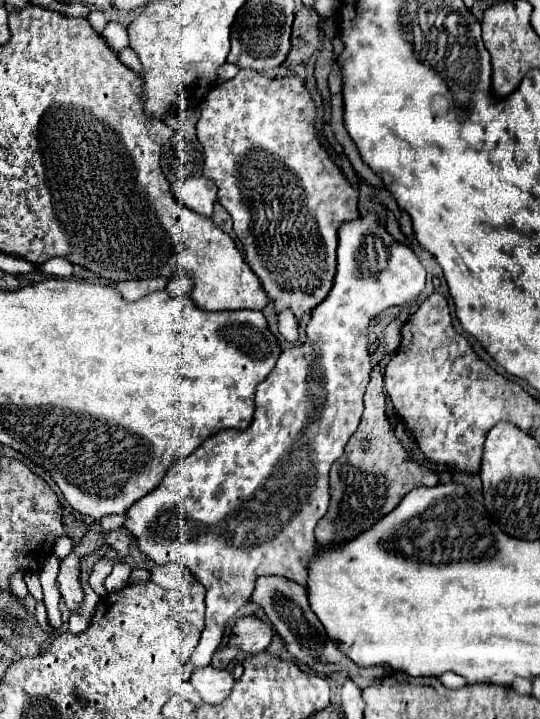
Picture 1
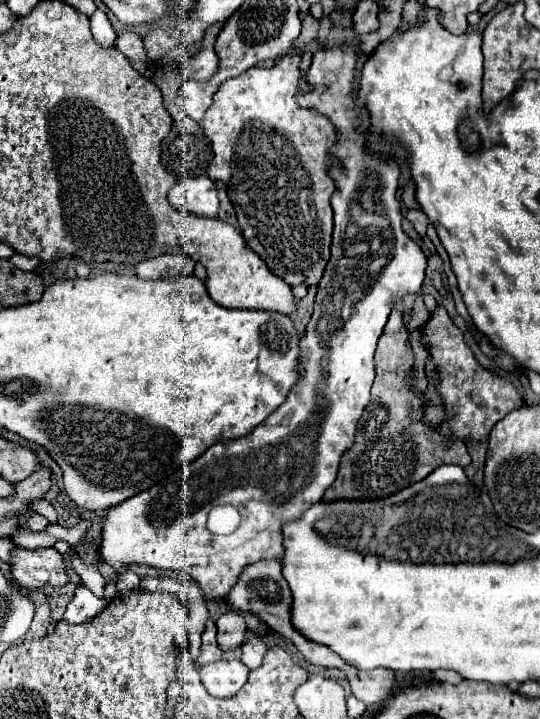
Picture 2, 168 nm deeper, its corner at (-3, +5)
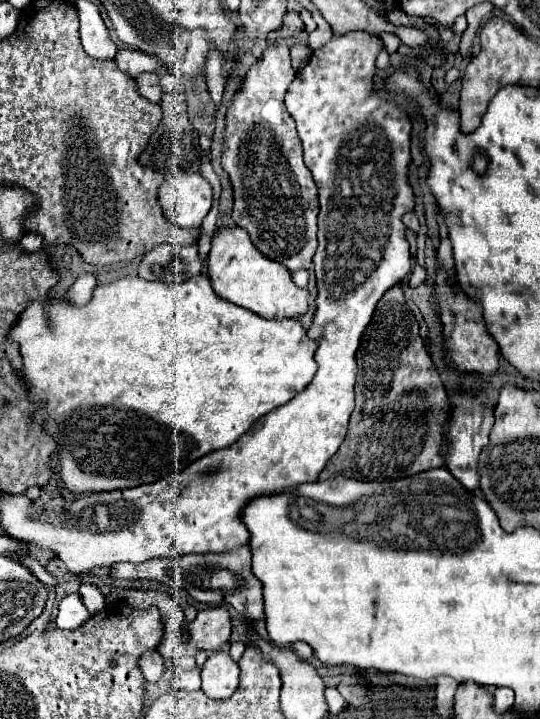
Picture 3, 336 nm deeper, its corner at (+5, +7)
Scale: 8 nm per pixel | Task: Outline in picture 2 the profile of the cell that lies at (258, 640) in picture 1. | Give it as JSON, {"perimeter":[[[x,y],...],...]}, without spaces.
{"perimeter":[[[235,612],[223,614],[217,620],[217,642],[219,642],[221,650],[233,650],[233,648],[241,646],[245,640],[245,632],[247,632],[245,618]]]}

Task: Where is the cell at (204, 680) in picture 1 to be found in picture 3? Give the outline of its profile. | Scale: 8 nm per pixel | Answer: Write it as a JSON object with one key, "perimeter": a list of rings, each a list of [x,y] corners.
{"perimeter":[[[223,650],[213,652],[201,670],[201,690],[209,698],[229,698],[239,686],[237,662]]]}

